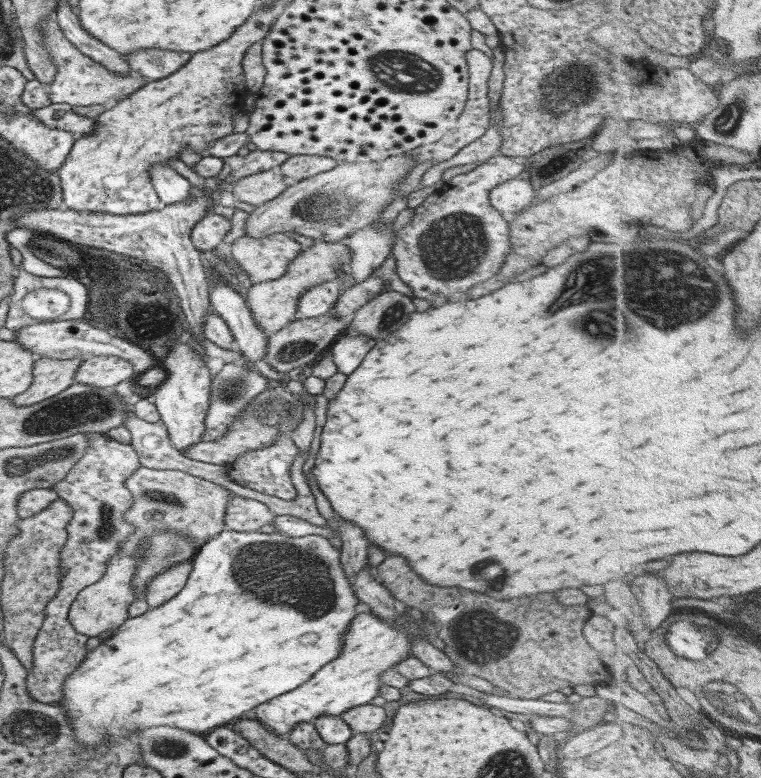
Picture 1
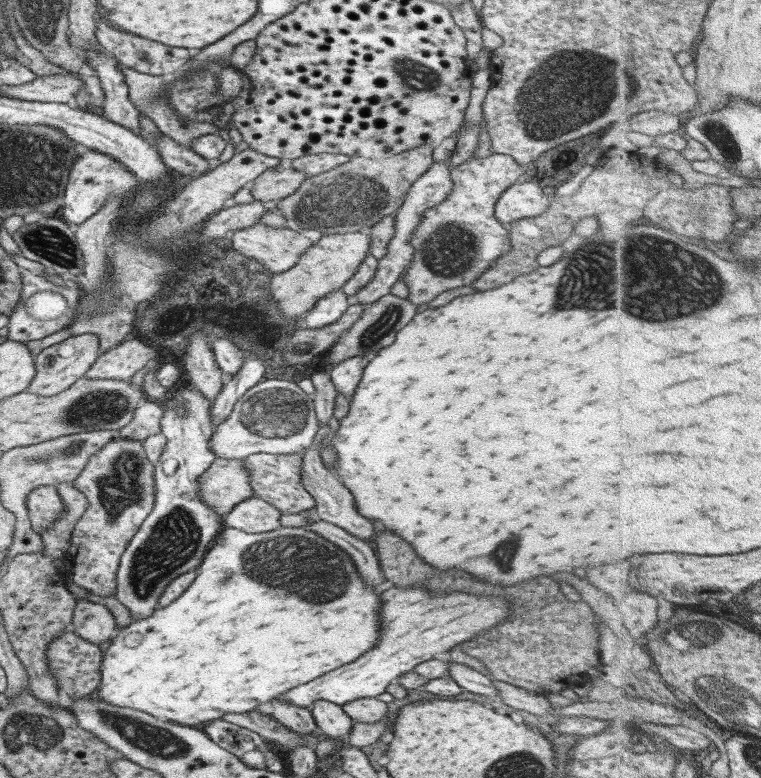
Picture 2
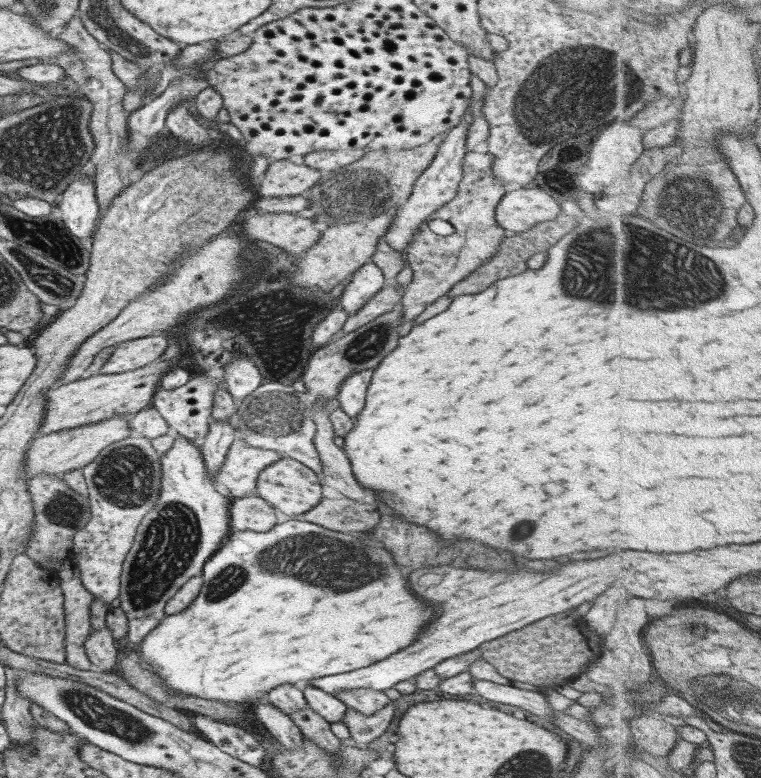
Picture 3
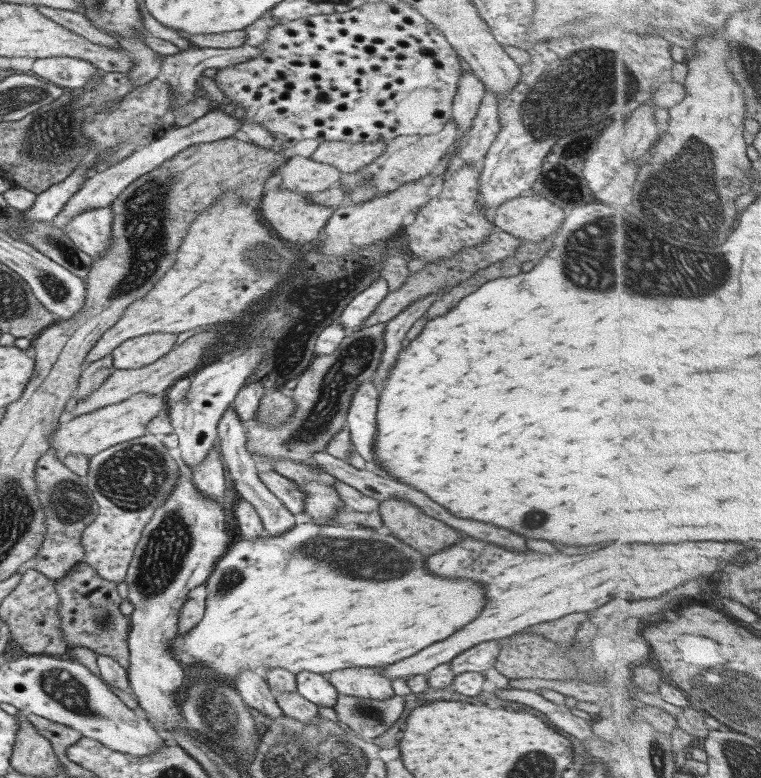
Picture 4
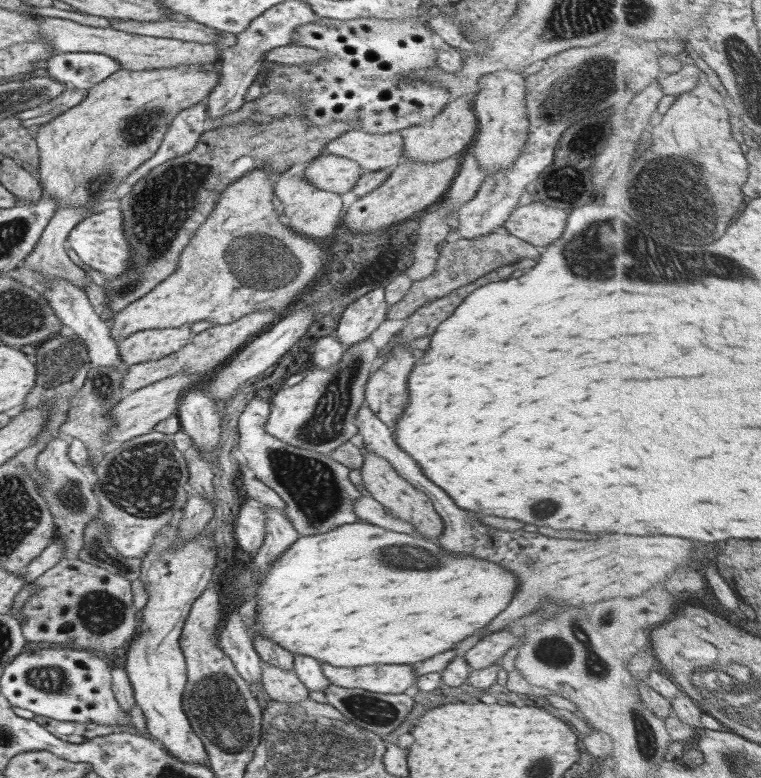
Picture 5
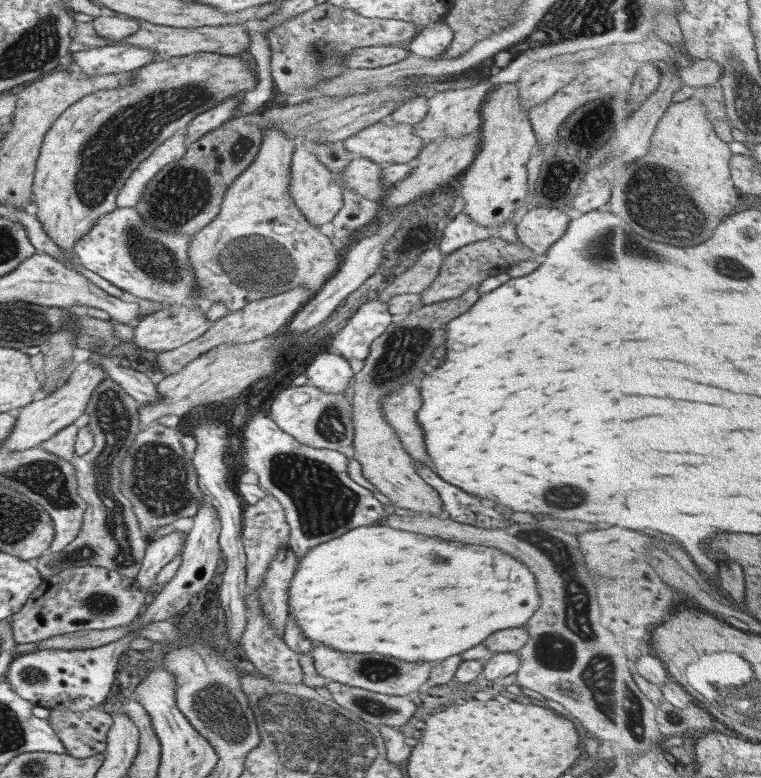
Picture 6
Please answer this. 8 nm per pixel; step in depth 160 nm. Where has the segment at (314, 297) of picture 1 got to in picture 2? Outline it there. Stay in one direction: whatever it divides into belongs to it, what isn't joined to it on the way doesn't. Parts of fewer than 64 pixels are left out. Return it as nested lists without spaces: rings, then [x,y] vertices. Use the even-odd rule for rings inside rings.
[[[341,289],[328,292],[314,302],[303,323],[307,329],[330,325],[341,318],[341,314],[347,311],[349,305],[349,298]]]

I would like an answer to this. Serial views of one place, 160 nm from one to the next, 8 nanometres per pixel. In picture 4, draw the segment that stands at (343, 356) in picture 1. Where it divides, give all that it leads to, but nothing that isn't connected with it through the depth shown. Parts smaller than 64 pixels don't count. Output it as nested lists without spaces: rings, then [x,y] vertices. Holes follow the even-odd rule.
[[[371,381],[363,382],[353,392],[346,415],[345,424],[350,434],[354,451],[367,462],[374,462],[372,444],[377,430],[375,411],[378,392]]]

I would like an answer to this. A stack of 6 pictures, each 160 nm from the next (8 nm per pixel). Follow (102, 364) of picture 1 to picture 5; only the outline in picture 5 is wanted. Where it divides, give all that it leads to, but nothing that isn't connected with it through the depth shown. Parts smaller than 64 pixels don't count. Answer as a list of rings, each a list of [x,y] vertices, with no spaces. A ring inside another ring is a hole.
[[[189,324],[177,328],[140,330],[117,342],[118,355],[125,367],[159,360],[187,344],[192,335]]]

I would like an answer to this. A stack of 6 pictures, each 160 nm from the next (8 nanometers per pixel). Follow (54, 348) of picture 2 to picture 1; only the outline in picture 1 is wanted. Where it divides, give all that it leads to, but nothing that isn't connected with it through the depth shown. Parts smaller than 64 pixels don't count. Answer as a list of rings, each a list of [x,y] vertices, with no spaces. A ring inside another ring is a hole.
[[[82,356],[71,360],[40,358],[33,363],[33,380],[22,394],[10,398],[15,406],[31,406],[66,390],[74,383],[74,372]]]

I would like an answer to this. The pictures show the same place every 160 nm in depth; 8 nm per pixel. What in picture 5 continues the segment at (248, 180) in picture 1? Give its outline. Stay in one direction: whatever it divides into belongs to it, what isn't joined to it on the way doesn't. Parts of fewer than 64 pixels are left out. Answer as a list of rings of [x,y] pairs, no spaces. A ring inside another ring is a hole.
[[[322,153],[309,161],[302,177],[319,190],[341,194],[349,191],[362,173],[357,162]]]

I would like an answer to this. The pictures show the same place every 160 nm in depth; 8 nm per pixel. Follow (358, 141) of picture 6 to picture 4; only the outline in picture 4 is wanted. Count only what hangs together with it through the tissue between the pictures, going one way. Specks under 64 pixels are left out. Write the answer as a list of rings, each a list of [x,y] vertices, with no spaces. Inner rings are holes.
[[[328,140],[318,144],[309,156],[315,162],[323,162],[334,166],[341,173],[353,173],[377,158],[383,149],[385,141],[377,142],[343,142]]]

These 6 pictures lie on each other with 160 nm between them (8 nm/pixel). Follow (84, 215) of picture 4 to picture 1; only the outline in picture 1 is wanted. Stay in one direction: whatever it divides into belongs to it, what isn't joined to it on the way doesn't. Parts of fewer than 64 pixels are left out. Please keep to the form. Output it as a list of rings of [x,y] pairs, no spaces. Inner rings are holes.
[[[260,5],[247,17],[247,20],[238,26],[231,36],[227,38],[224,42],[219,43],[211,47],[211,49],[203,50],[199,52],[192,53],[187,62],[179,67],[175,72],[167,75],[165,78],[160,78],[159,80],[154,80],[149,83],[141,85],[139,88],[135,89],[129,96],[117,101],[112,105],[105,106],[105,110],[94,118],[94,129],[90,133],[85,133],[79,138],[74,139],[71,150],[67,153],[65,160],[61,163],[58,168],[58,177],[60,178],[60,189],[62,192],[61,205],[67,209],[76,210],[77,212],[90,213],[90,212],[100,212],[109,214],[143,214],[144,212],[149,212],[150,210],[157,210],[161,208],[162,204],[157,196],[152,184],[150,183],[150,166],[156,164],[156,162],[162,162],[162,164],[168,164],[170,158],[178,158],[180,152],[184,148],[190,148],[193,152],[198,152],[202,156],[205,156],[205,150],[210,142],[217,140],[218,138],[223,138],[224,136],[229,136],[231,134],[231,120],[227,120],[227,128],[223,126],[223,130],[201,130],[201,126],[211,126],[211,124],[203,124],[207,120],[215,120],[215,118],[221,118],[221,110],[227,106],[231,108],[236,108],[235,112],[242,111],[244,105],[244,97],[248,94],[246,84],[244,81],[244,74],[242,73],[242,58],[244,52],[251,47],[251,44],[255,42],[262,44],[263,39],[266,34],[270,31],[271,23],[276,19],[278,11],[271,7],[261,7]]]

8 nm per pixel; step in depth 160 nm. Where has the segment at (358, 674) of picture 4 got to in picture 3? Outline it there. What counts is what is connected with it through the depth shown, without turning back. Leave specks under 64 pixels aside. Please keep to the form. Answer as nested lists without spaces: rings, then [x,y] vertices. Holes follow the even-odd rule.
[[[350,688],[333,694],[340,700],[348,710],[356,710],[361,714],[375,714],[384,706],[391,703],[389,698],[381,690],[371,690],[369,688]]]

